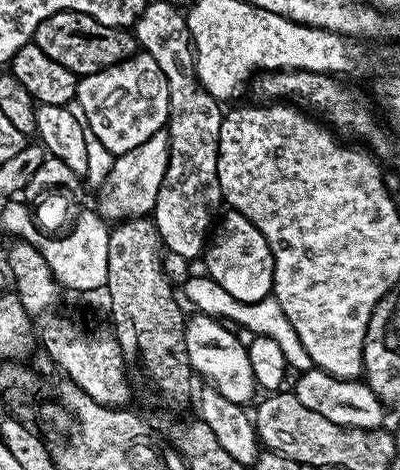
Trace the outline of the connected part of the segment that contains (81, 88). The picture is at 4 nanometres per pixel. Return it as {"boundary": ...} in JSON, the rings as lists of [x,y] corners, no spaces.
{"boundary":[[[138,51],[118,65],[112,65],[98,73],[84,74],[77,83],[75,105],[88,132],[93,133],[95,139],[99,139],[103,147],[107,147],[107,151],[115,155],[126,153],[132,151],[134,147],[139,147],[139,143],[147,143],[151,135],[166,128],[169,120],[169,84],[159,63],[155,63],[155,59],[151,59],[149,53]]]}

